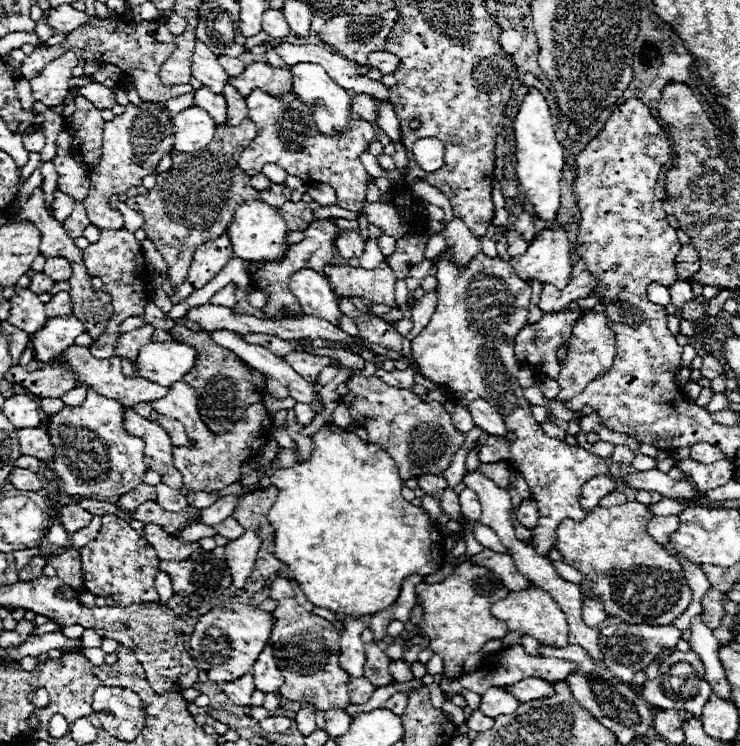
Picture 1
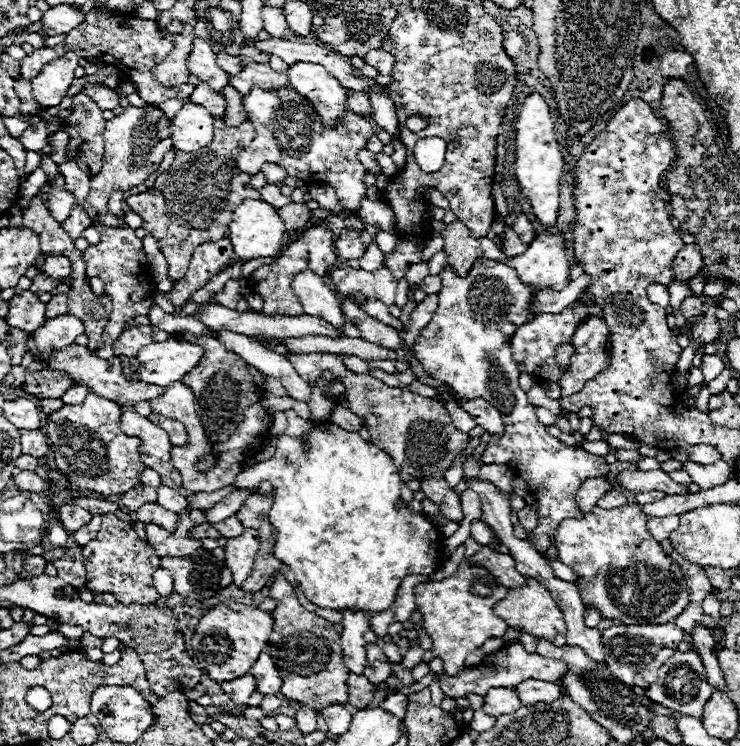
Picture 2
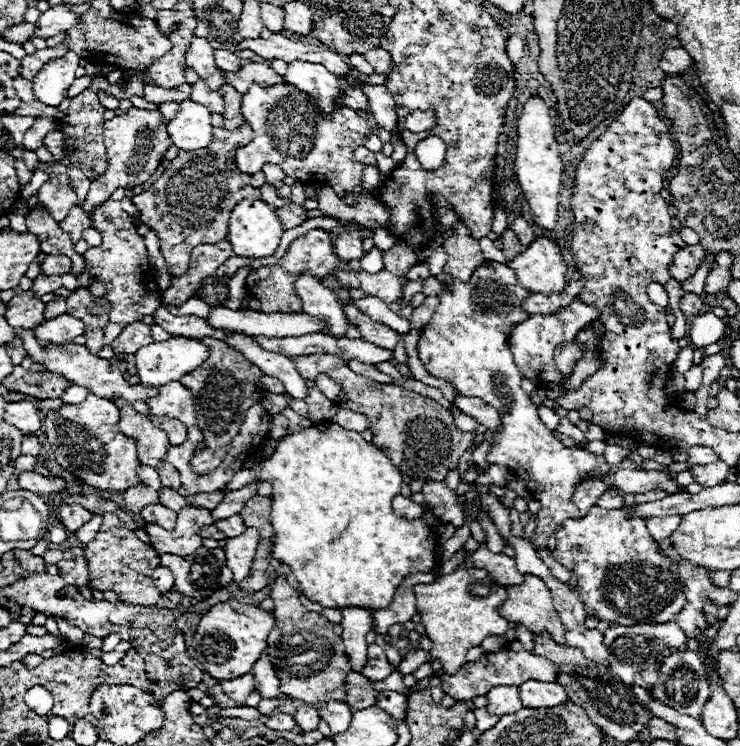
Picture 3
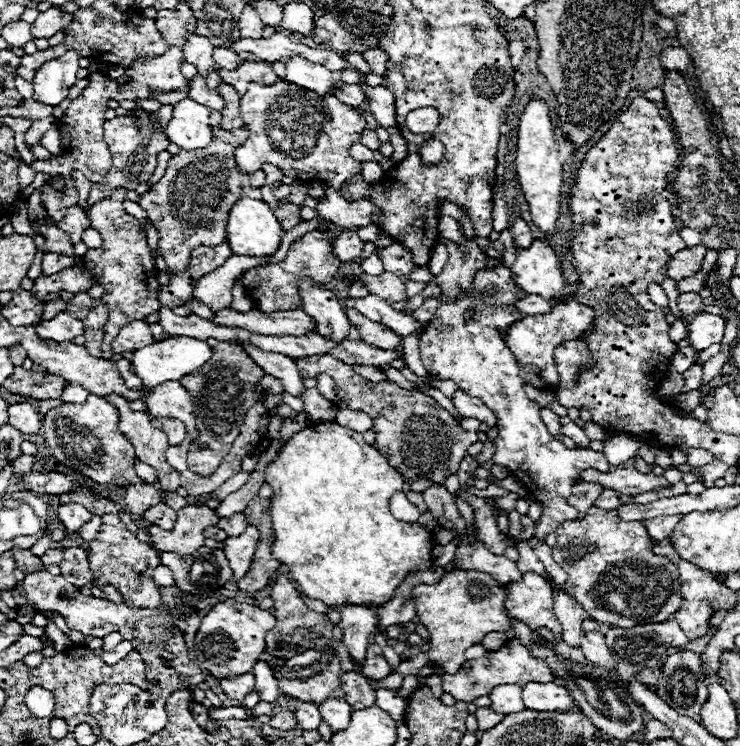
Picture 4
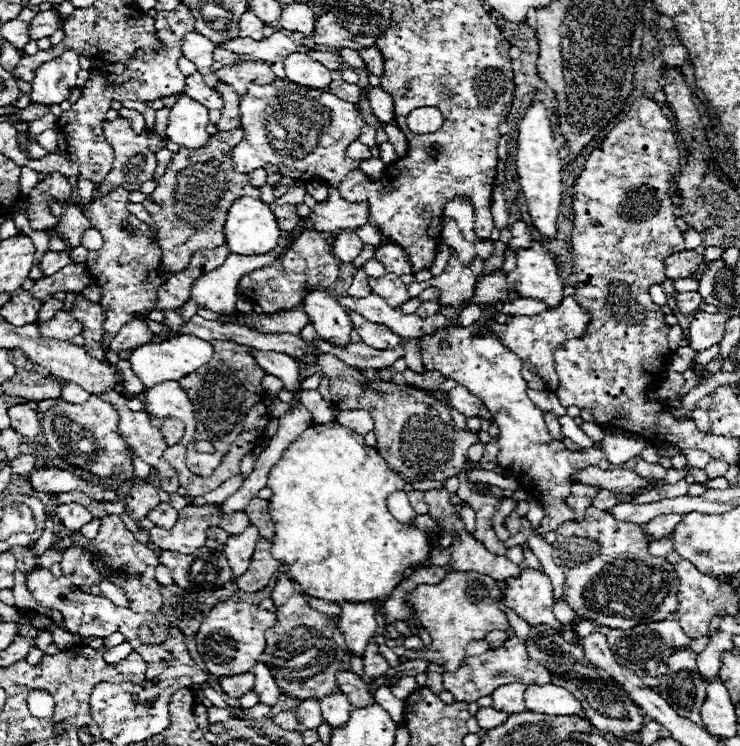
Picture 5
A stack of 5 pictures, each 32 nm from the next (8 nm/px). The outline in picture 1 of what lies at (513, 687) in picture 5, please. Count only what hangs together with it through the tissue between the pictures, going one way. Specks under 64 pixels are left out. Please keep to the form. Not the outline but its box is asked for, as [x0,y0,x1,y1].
[480,688,520,718]

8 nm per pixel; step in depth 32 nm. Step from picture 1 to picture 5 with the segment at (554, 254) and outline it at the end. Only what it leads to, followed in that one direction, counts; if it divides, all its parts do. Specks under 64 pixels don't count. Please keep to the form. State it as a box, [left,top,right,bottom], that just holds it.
[508,242,564,310]

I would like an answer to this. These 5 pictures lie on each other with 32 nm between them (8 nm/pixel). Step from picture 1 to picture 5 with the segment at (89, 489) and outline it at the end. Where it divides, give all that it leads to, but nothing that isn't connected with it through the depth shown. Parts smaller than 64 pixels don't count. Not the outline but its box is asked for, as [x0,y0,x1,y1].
[42,394,134,480]

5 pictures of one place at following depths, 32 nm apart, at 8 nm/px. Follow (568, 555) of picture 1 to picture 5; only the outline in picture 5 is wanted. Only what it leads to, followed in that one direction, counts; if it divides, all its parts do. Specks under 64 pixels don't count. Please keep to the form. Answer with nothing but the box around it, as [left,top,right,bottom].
[552,506,678,630]

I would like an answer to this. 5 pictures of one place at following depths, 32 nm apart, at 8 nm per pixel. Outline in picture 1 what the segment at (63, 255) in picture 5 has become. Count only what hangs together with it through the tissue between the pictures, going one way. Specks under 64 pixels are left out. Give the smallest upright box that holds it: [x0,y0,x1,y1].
[44,256,72,282]

